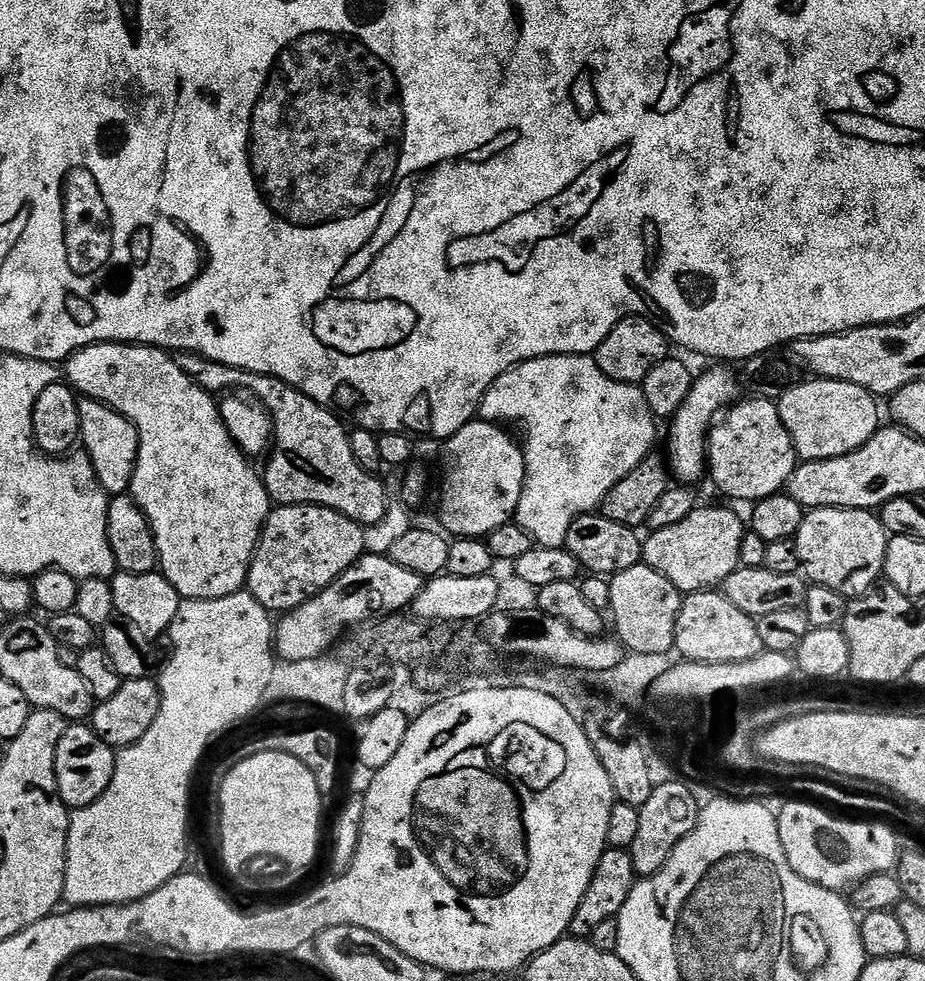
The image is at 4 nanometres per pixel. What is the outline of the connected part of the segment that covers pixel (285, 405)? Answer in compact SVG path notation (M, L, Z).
M191 354L177 355L175 362L206 392L224 394L229 390L243 390L262 401L272 417L274 437L268 465L262 468L262 479L264 489L277 505L317 504L333 508L361 526L378 523L387 514L389 499L385 481L368 472L354 458L349 429L344 429L345 421L337 413L273 376L243 372Z

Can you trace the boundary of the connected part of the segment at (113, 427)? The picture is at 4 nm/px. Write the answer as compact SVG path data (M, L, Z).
M80 398L77 402L78 422L80 423L79 443L83 446L83 455L90 458L94 474L108 497L125 495L131 489L134 470L138 460L140 435L132 420L128 420L97 400Z

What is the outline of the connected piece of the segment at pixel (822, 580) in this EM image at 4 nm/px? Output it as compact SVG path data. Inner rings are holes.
M814 508L805 515L794 543L803 575L812 584L830 586L845 598L867 596L884 575L890 534L875 511L862 508Z

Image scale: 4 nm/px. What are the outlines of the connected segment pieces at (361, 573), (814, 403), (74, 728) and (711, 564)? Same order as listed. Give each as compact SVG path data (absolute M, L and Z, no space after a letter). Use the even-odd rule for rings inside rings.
M365 554L335 582L320 589L304 604L283 613L275 621L275 655L280 660L290 662L318 659L324 656L345 633L360 623L372 617L379 617L381 613L403 613L411 609L425 583L425 577L414 574L414 570L405 570L404 567L398 566L398 562L394 562L387 555Z
M808 378L805 382L797 382L793 388L788 388L782 393L778 401L782 426L790 434L794 442L794 450L801 461L829 460L850 454L858 450L882 427L880 421L880 408L877 397L867 392L862 386L854 386L851 382L841 380L825 380L823 378Z
M72 722L65 727L62 738L58 738L58 746L54 754L54 774L58 782L60 800L69 810L90 806L110 786L110 778L114 778L117 749L112 748L84 722Z
M698 506L678 526L666 526L666 530L657 532L648 532L646 539L643 541L644 554L643 563L648 564L662 578L670 578L670 582L681 592L687 594L690 592L707 592L716 590L723 585L730 574L740 567L740 551L742 550L742 538L746 531L746 524L740 521L740 516L736 512L731 512L728 508L704 508Z

